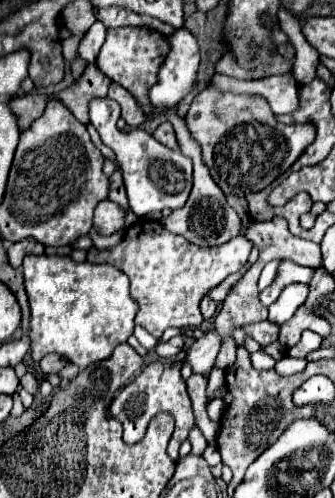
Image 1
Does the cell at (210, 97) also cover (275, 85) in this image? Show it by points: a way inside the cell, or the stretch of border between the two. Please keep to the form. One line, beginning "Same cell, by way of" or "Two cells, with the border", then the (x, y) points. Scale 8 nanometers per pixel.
Two cells, with the border (210, 83), (213, 83), (218, 89), (234, 92), (235, 94), (264, 96), (275, 115)

